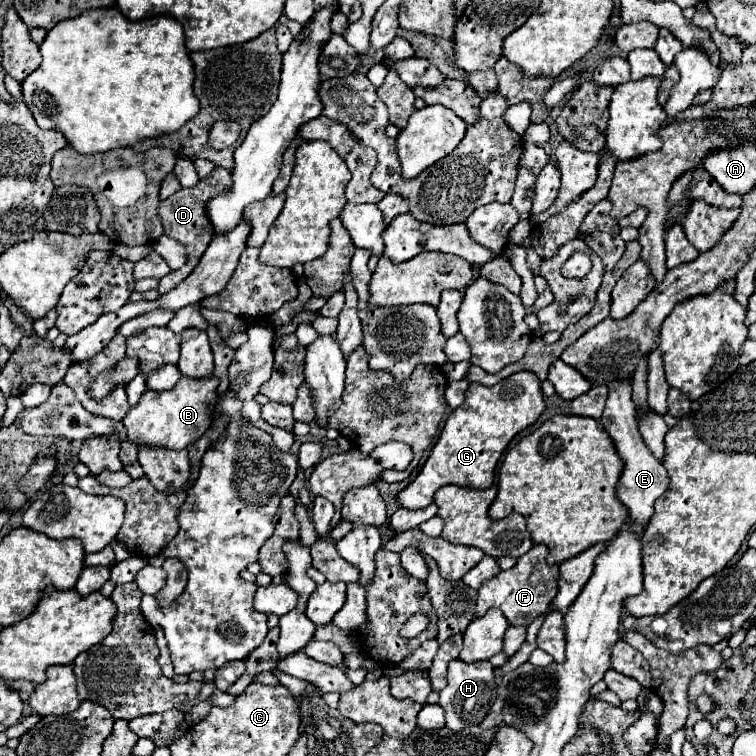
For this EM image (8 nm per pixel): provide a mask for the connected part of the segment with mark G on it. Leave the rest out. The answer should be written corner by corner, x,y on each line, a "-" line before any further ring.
518,372
494,386
470,384
466,390
466,400
460,408
456,408
446,420
442,434
428,456
424,468
416,476
408,488
404,488
398,498
404,508
426,508
432,504
438,488
446,484
456,484
472,490
486,490
494,484
496,464
512,442
512,438
532,426
546,404
542,404
540,380
534,372

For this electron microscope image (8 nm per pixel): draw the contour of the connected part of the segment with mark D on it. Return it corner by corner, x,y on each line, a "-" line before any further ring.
214,168
210,176
206,176
206,178
202,178
198,182
198,186
194,186
194,188
182,188
180,192
176,192
170,198
166,198
166,200
160,202
158,214
160,214
162,226
164,226
164,234
170,236
170,238
174,238
174,240
180,240
186,246
186,250
188,250
188,262
180,270
174,270
174,272
170,272
168,276
164,276
160,280
160,286
158,286
160,296
166,294
166,292
170,292
170,288
176,288
196,268
198,260
202,258
204,250
208,248
208,244
210,244
210,240
214,236
214,230
210,228
210,220
206,220
206,214
204,214
206,200
212,200
214,196
218,196
218,192
224,192
226,188
230,188
230,172
224,170
224,168

